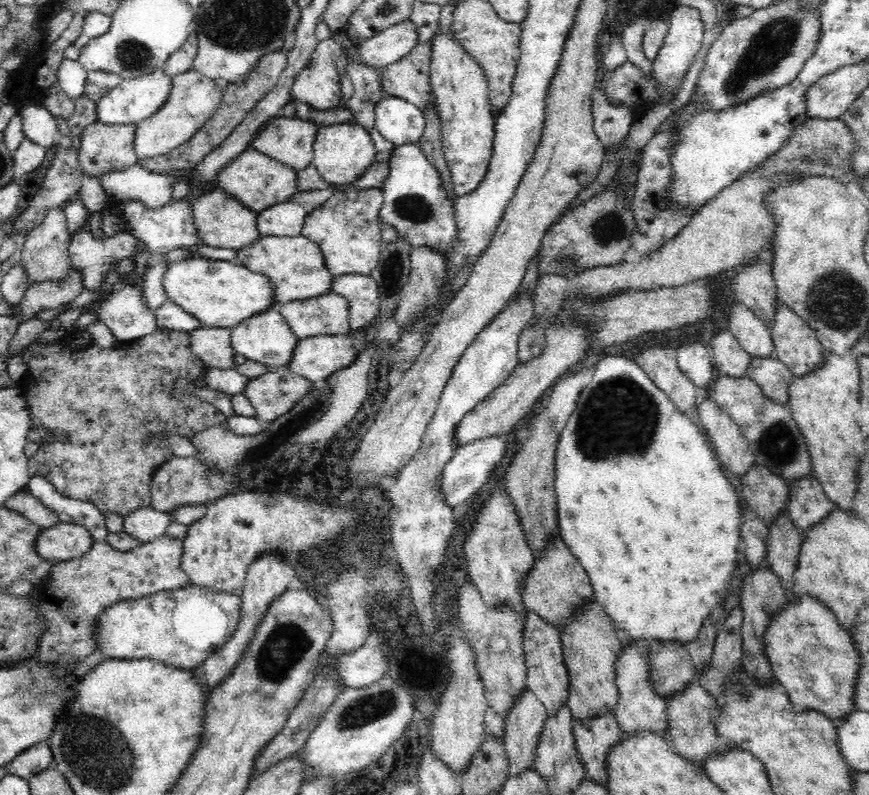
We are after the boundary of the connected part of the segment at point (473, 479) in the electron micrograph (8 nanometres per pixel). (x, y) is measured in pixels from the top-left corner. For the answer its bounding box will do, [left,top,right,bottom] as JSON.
[441,432,513,509]

